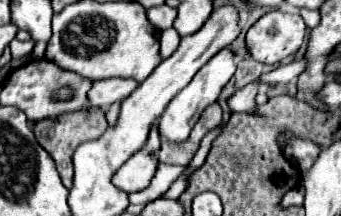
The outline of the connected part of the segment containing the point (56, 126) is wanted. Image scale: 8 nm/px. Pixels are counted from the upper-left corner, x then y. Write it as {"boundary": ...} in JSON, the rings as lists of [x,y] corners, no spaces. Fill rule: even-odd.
{"boundary":[[[90,107],[88,111],[74,111],[74,113],[66,113],[66,115],[58,115],[54,119],[40,119],[34,123],[34,135],[38,139],[38,143],[50,153],[50,157],[56,161],[60,179],[64,183],[64,187],[72,187],[72,175],[74,175],[74,167],[72,167],[72,157],[70,157],[70,139],[72,139],[72,153],[74,149],[84,143],[84,141],[92,141],[104,135],[108,123],[104,117],[104,111],[100,107]]]}

